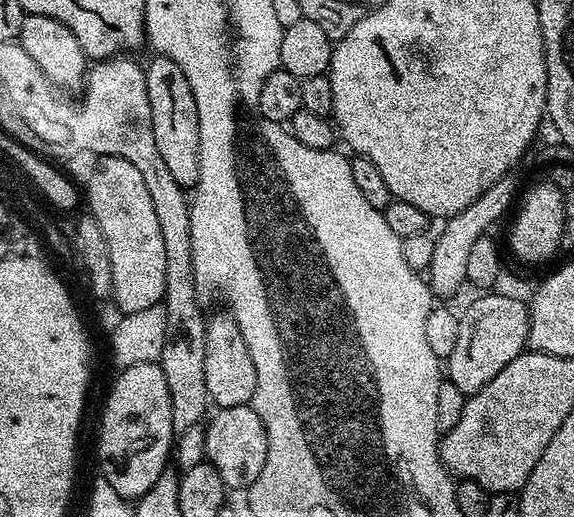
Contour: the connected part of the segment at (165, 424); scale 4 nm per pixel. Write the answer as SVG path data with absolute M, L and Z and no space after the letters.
M140 362L126 366L113 382L109 395L105 398L105 411L101 414L101 435L97 438L97 462L101 465L100 477L119 496L126 500L136 500L149 491L151 484L170 465L171 451L175 446L175 431L171 420L171 396L167 392L167 376L157 362Z

